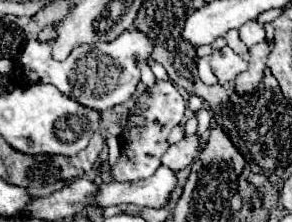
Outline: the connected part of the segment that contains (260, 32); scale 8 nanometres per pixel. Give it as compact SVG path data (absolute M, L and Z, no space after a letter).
M251 20L251 22L245 22L239 28L239 36L251 48L251 46L255 46L255 44L259 44L259 42L265 40L265 30L263 30L261 24L257 24L255 20Z

